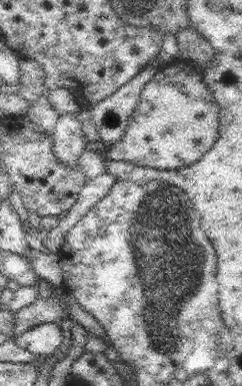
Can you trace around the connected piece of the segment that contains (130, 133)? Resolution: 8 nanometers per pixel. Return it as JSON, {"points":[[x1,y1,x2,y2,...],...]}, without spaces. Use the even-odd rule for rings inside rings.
{"points":[[178,59,162,65,159,71,146,83,140,95,140,103,134,109,132,119,122,135,122,142,114,148,104,149,104,158,136,162,138,165,154,169,178,169,188,167,198,161,202,154,211,149,219,132,219,107,208,84,203,79,203,73,196,65,186,60]]}

